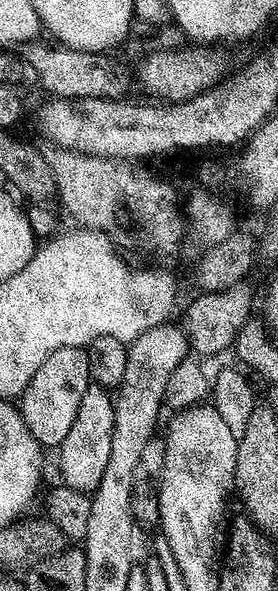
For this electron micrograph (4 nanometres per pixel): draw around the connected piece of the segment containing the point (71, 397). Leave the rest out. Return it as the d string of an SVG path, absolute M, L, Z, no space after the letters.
M64 346L58 352L51 354L34 372L28 387L22 395L22 413L24 421L28 423L30 432L40 441L41 447L59 447L70 432L78 414L78 406L82 402L82 396L86 392L90 379L88 377L88 356L81 347Z

